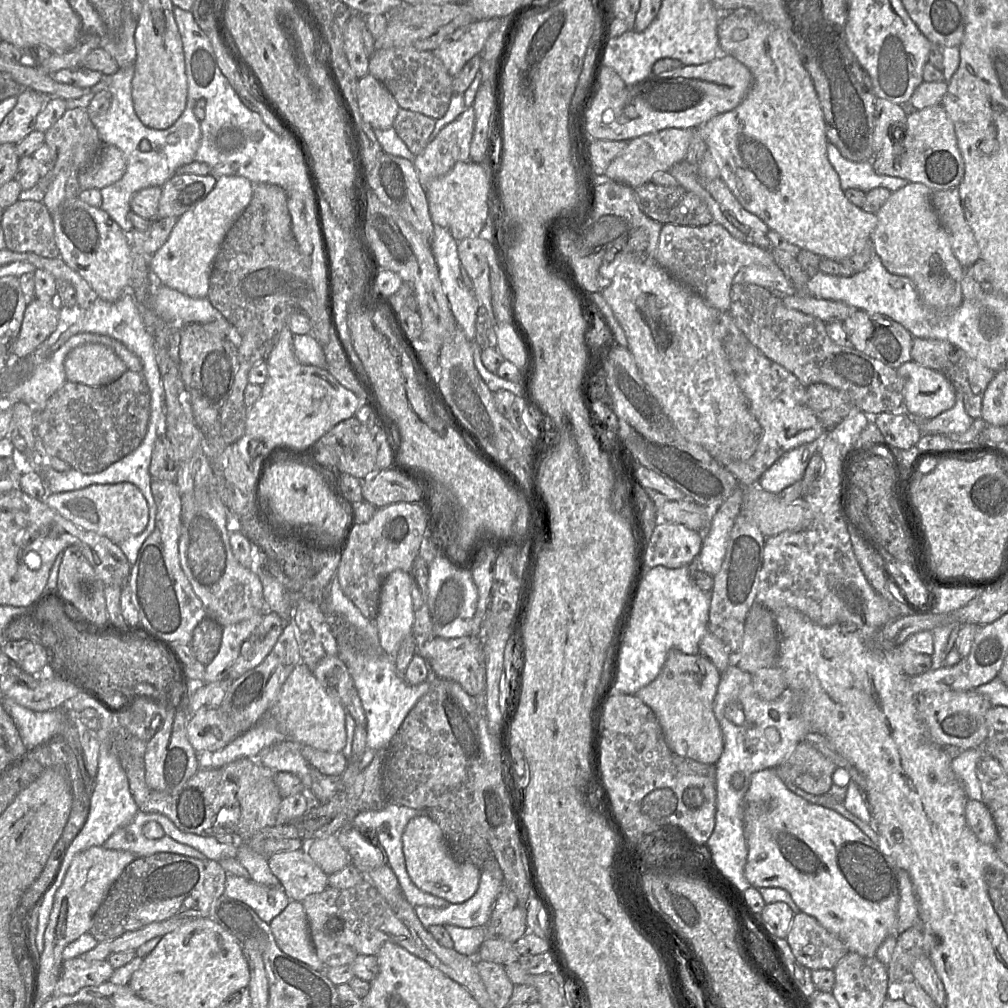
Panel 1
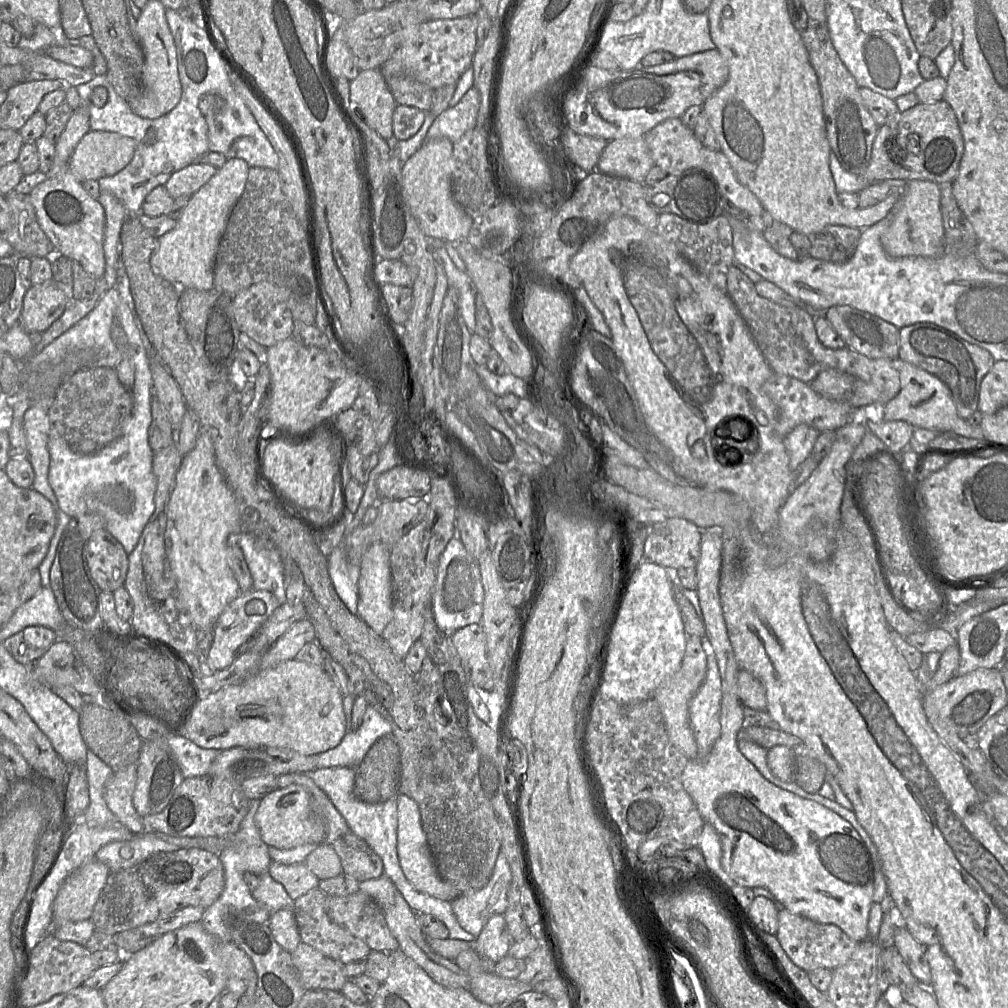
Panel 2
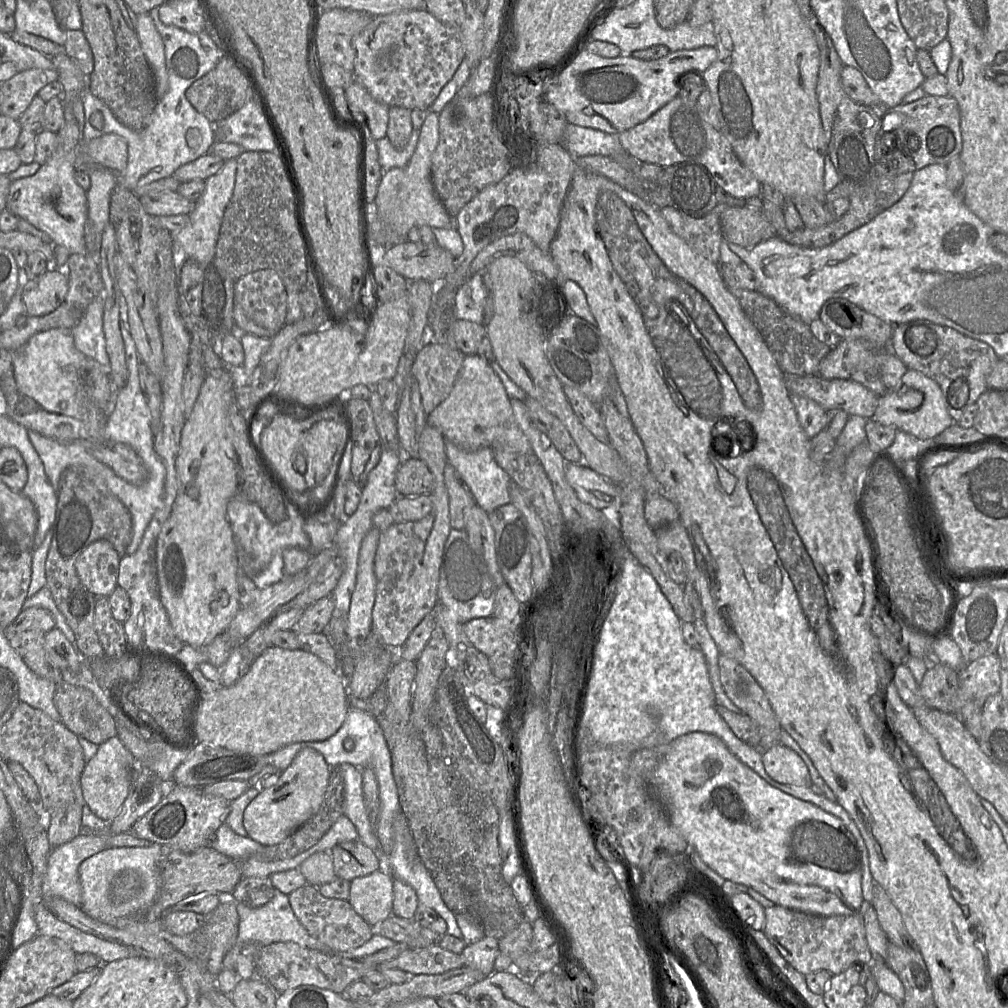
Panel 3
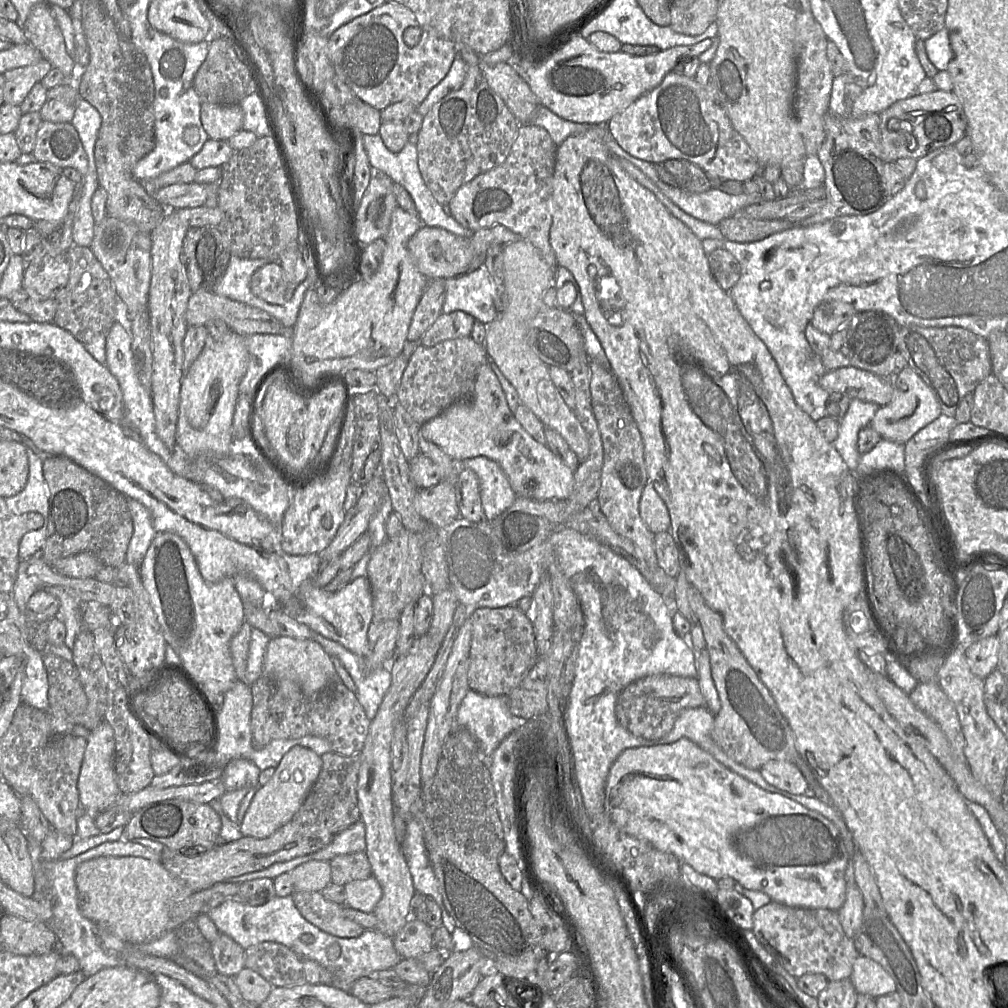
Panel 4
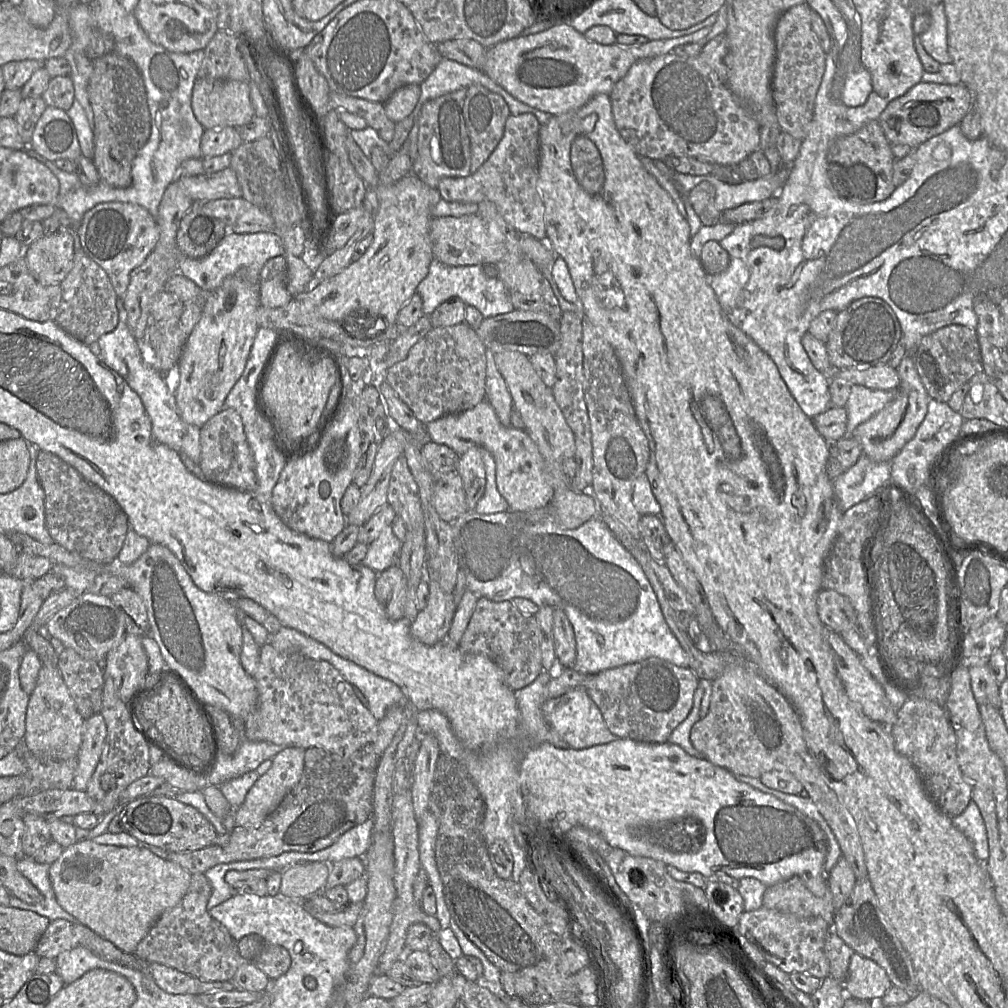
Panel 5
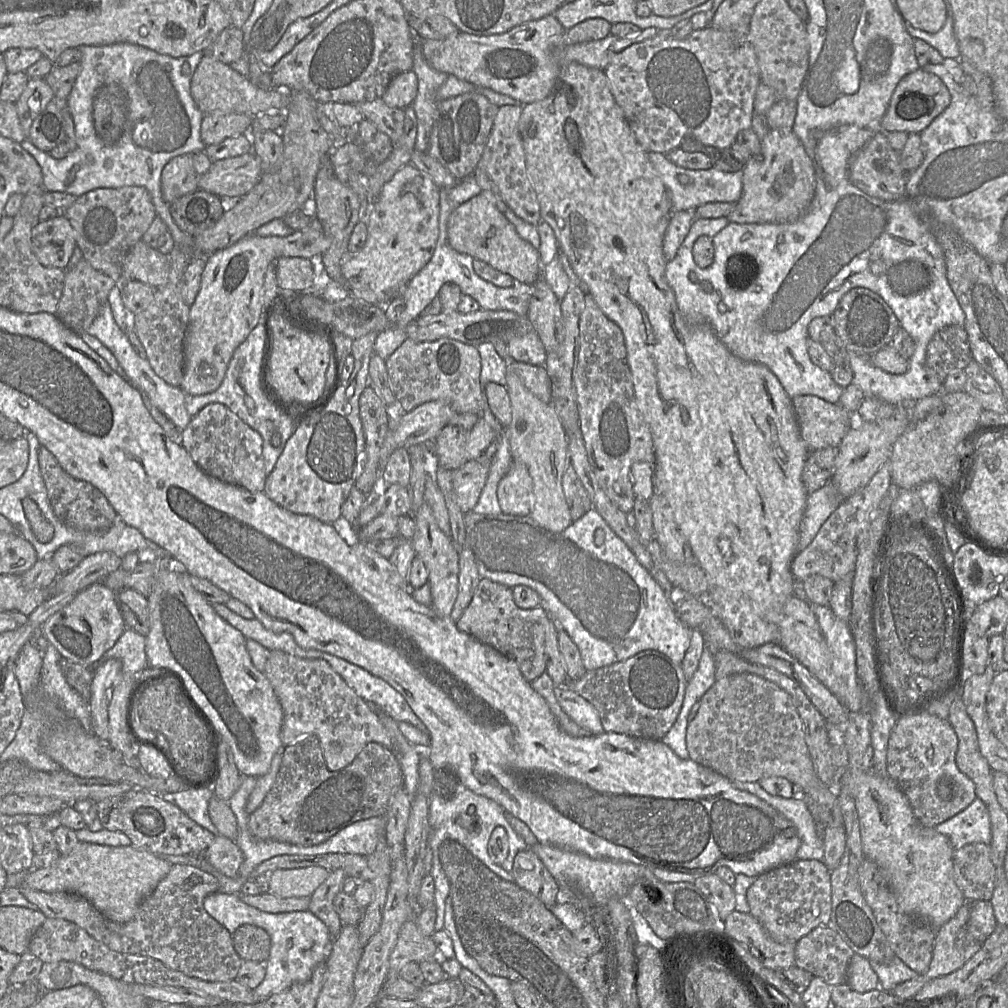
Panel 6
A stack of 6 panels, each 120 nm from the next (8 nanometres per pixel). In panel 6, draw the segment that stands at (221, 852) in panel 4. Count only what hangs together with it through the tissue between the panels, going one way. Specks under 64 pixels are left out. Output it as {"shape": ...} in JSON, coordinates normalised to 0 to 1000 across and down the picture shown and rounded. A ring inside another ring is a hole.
{"shape":[[[306,729],[281,741],[274,774],[260,798],[248,808],[247,823],[259,833],[314,838],[351,815],[381,810],[388,790],[400,778],[395,753],[382,740],[364,737],[347,758],[328,765],[322,757],[315,731]]]}

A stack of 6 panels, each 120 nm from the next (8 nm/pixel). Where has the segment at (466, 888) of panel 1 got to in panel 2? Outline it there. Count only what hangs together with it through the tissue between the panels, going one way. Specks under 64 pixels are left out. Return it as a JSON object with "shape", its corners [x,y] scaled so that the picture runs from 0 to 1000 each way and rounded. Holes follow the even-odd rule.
{"shape":[[[395,788],[395,821],[394,845],[397,859],[405,874],[417,885],[440,894],[449,894],[457,885],[452,880],[441,875],[435,867],[424,831],[419,819],[418,807],[415,798],[408,792]]]}

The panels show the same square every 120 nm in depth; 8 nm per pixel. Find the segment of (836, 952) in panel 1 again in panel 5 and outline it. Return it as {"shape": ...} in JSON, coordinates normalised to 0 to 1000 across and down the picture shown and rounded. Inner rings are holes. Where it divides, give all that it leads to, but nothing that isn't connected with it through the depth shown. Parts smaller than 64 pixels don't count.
{"shape":[[[755,900],[735,907],[732,924],[751,939],[761,953],[781,965],[796,964],[813,971],[822,968],[822,954],[817,938],[824,918],[815,910],[797,911]]]}

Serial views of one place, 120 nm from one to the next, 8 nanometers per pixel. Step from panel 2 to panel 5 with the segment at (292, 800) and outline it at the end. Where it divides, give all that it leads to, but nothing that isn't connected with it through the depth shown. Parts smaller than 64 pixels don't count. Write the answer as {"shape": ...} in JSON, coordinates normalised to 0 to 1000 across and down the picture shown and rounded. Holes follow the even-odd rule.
{"shape":[[[285,741],[270,753],[269,762],[259,769],[233,806],[234,818],[256,820],[277,800],[284,788],[297,776],[302,764],[303,743]]]}

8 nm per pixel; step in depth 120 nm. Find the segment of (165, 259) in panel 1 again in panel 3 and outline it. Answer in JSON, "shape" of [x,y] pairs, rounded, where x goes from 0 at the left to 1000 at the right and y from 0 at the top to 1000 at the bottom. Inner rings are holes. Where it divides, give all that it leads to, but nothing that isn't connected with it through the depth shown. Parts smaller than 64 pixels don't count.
{"shape":[[[235,159],[223,161],[220,168],[203,180],[203,188],[188,212],[188,221],[178,230],[171,231],[175,250],[181,256],[193,258],[201,263],[210,262],[214,252],[214,241],[223,206],[231,193],[235,170]]]}

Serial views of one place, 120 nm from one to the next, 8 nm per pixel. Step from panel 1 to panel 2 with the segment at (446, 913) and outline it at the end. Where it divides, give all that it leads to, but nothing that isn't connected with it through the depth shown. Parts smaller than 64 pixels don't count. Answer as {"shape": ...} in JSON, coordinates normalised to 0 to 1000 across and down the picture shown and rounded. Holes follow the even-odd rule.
{"shape":[[[496,843],[483,878],[472,885],[457,886],[447,894],[449,906],[456,919],[474,930],[489,908],[501,905],[506,874],[507,862]]]}

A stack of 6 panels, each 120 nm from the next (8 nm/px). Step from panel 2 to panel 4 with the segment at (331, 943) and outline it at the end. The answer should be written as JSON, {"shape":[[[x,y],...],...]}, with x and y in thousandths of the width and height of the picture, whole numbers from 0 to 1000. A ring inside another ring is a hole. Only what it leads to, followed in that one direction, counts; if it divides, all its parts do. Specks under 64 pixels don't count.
{"shape":[[[292,884],[289,889],[299,908],[320,925],[336,931],[354,931],[362,923],[341,909],[341,898],[324,894],[318,885]]]}

